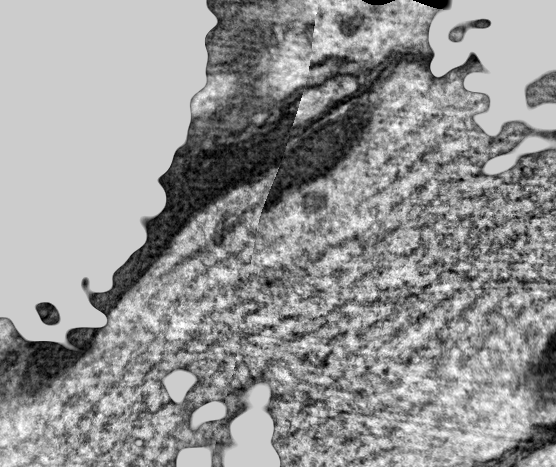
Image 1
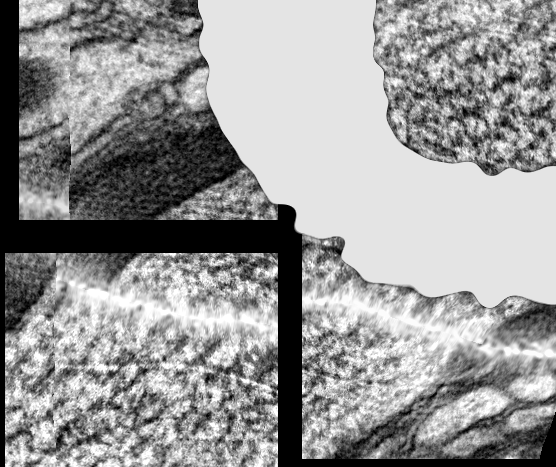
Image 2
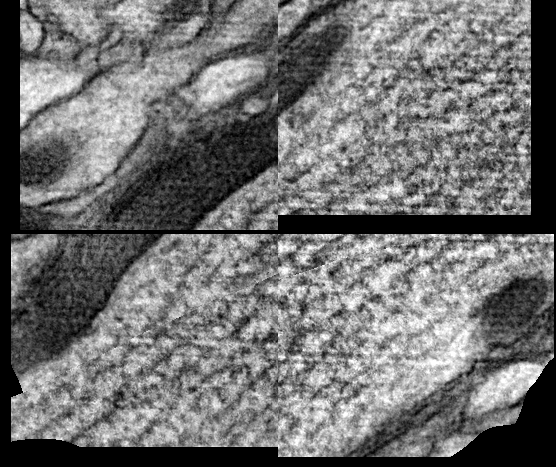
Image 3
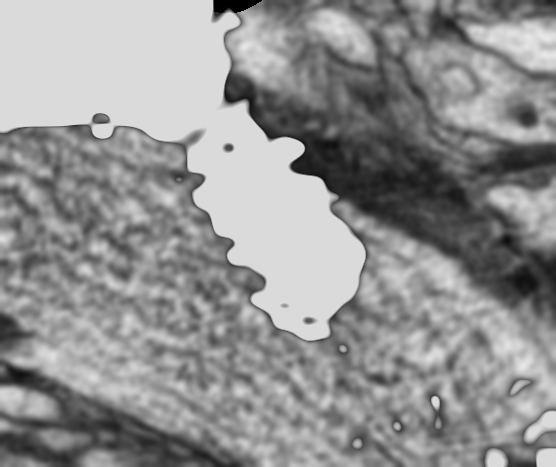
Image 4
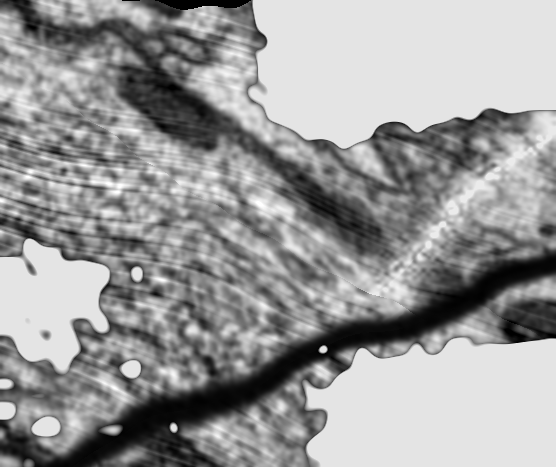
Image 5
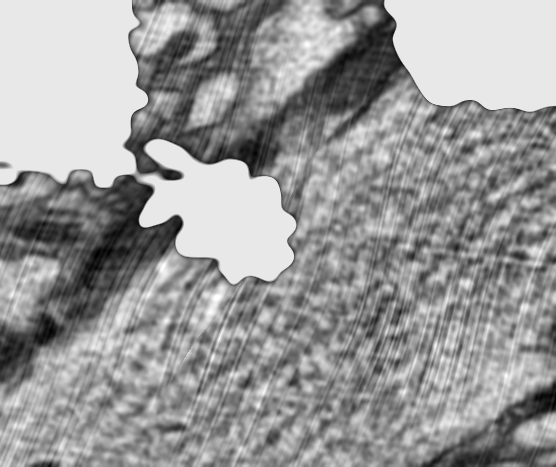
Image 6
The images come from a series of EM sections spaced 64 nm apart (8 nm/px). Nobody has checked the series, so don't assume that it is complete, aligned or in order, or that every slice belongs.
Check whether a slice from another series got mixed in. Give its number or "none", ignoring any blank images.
none

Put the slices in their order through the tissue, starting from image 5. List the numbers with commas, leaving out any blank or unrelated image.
5, 6, 4, 1, 3, 2

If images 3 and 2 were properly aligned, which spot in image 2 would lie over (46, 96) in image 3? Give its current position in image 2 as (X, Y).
(23, 19)

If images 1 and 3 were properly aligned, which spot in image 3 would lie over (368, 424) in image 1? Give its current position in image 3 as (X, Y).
(349, 363)

